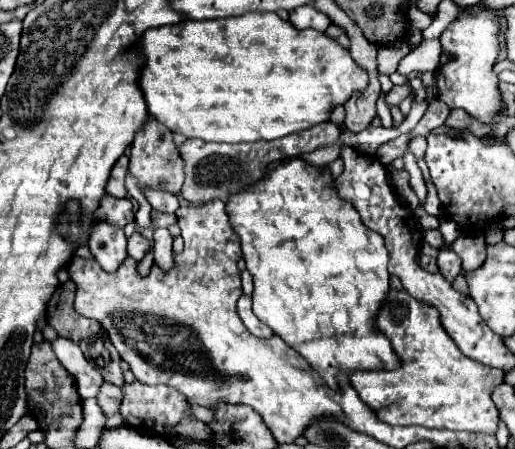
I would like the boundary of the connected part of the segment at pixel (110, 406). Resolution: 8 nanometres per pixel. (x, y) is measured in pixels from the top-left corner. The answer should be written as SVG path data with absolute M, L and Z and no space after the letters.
M104 383L102 389L100 389L100 393L98 393L98 397L96 397L98 403L102 405L106 417L108 417L108 427L124 423L124 419L120 417L120 411L118 411L120 397L122 397L122 389L116 387L116 385L112 385L112 383Z

